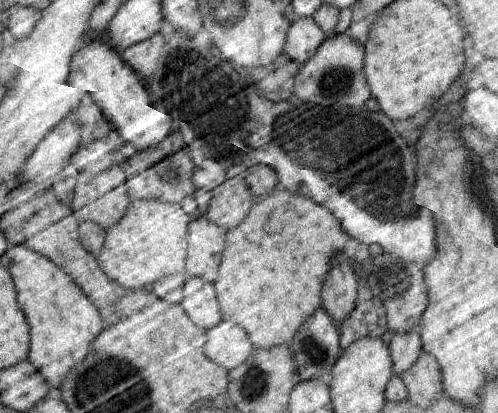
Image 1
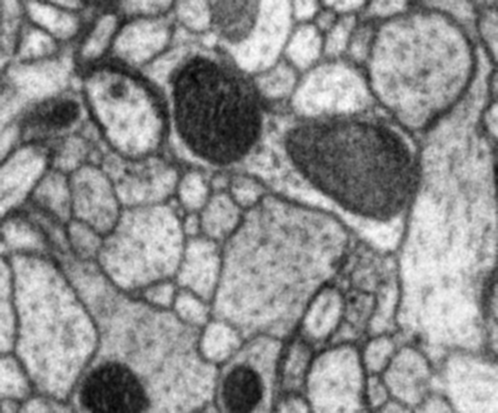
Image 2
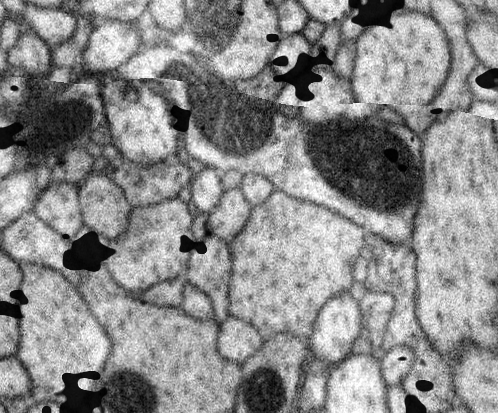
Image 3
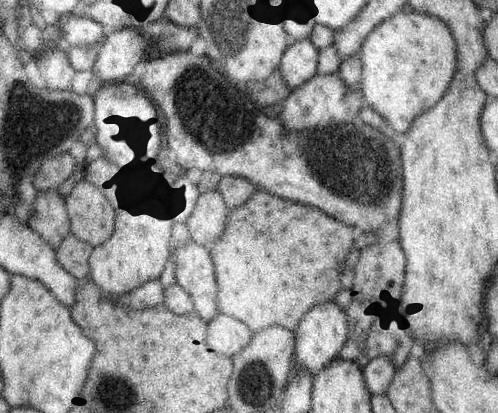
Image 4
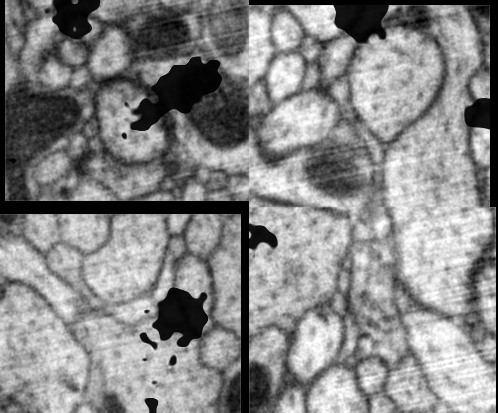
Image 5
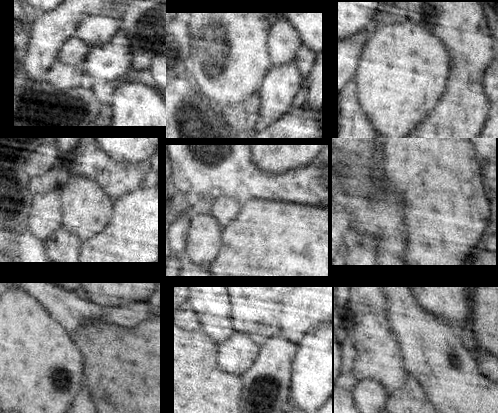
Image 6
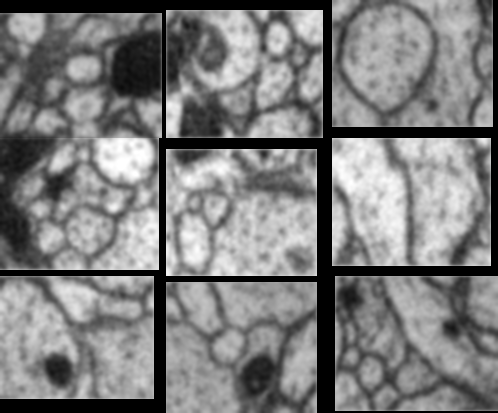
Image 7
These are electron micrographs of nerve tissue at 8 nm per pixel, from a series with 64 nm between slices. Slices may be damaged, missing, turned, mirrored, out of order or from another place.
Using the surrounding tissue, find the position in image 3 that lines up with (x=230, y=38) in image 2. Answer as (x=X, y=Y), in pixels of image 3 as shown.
(x=211, y=41)

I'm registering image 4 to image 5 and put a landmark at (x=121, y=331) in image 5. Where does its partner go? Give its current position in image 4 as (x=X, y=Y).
(x=126, y=322)

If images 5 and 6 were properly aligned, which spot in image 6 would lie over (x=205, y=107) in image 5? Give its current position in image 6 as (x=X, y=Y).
(x=193, y=130)

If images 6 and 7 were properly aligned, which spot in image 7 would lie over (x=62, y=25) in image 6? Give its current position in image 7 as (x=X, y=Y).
(x=49, y=57)

